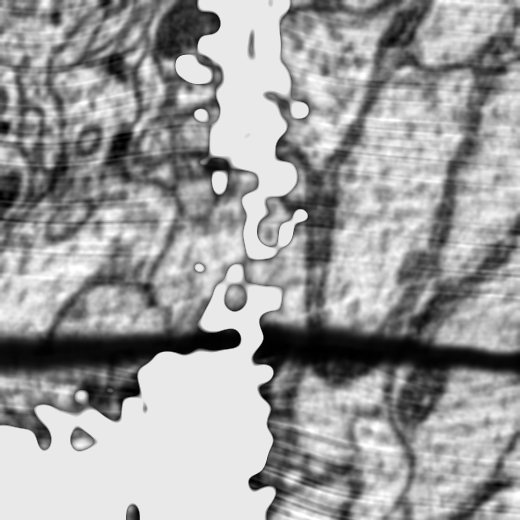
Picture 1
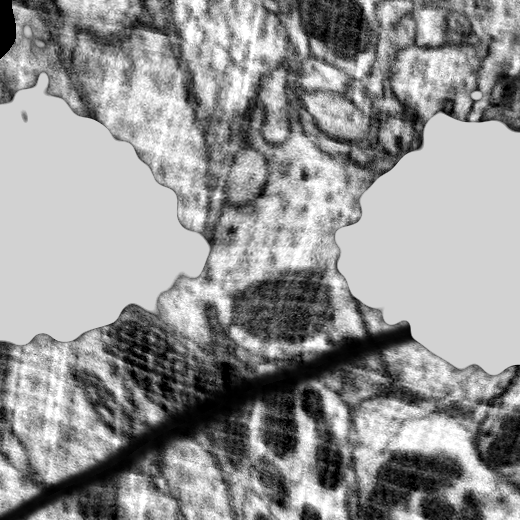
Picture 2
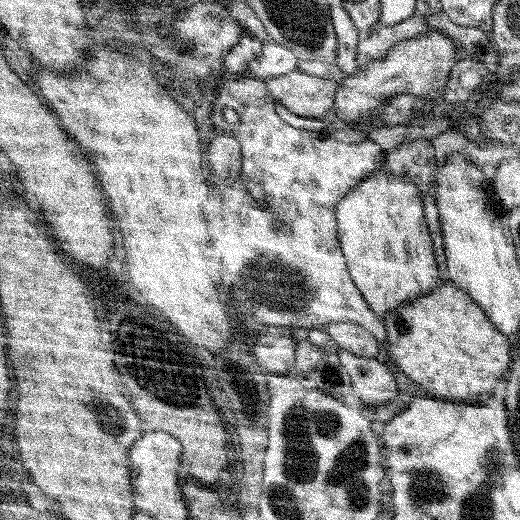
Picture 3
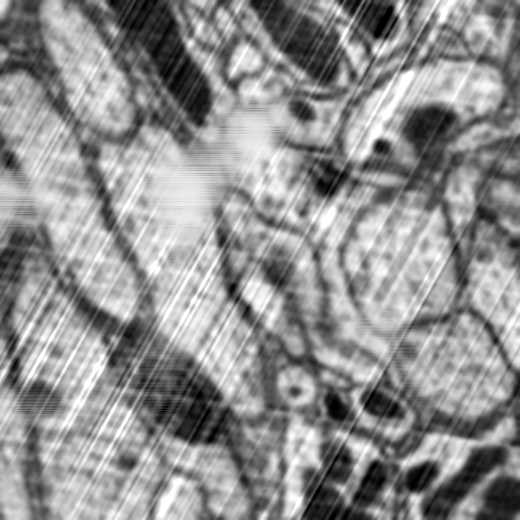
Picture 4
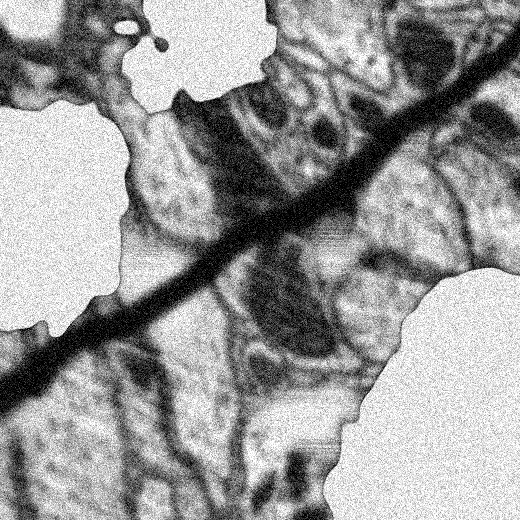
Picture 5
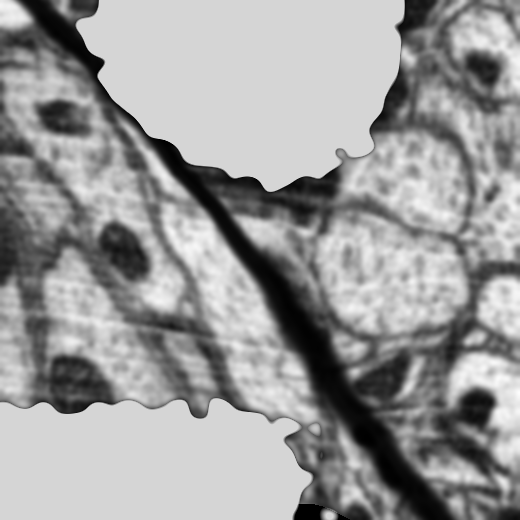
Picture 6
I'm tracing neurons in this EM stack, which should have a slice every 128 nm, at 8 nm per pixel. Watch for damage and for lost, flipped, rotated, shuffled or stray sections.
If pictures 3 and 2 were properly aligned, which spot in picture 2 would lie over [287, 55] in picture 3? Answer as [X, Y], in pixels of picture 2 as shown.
[318, 67]

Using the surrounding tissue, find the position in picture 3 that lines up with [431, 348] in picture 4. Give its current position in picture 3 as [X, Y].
[421, 313]

